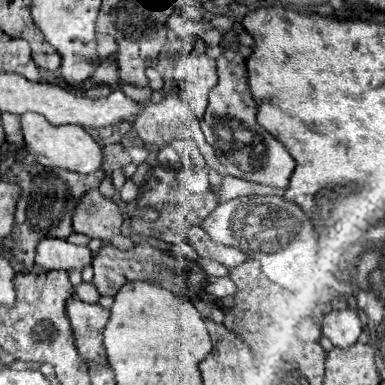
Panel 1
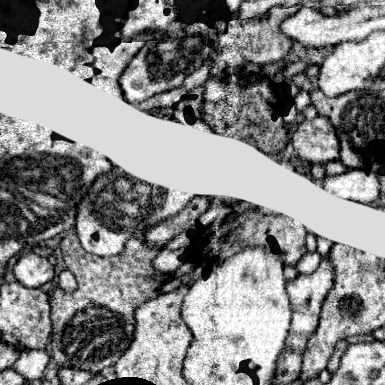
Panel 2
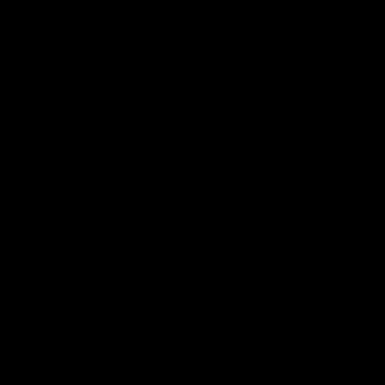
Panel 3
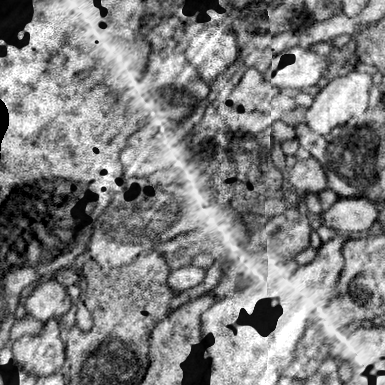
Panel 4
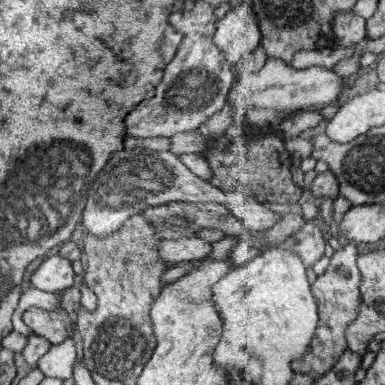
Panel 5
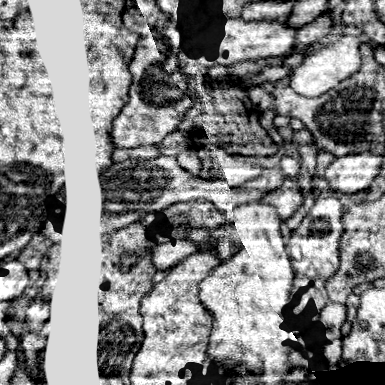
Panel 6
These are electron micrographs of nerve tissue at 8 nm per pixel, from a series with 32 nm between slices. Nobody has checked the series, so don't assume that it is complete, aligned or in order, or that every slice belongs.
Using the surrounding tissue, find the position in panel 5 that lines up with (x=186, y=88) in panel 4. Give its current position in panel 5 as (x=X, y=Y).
(x=210, y=76)

